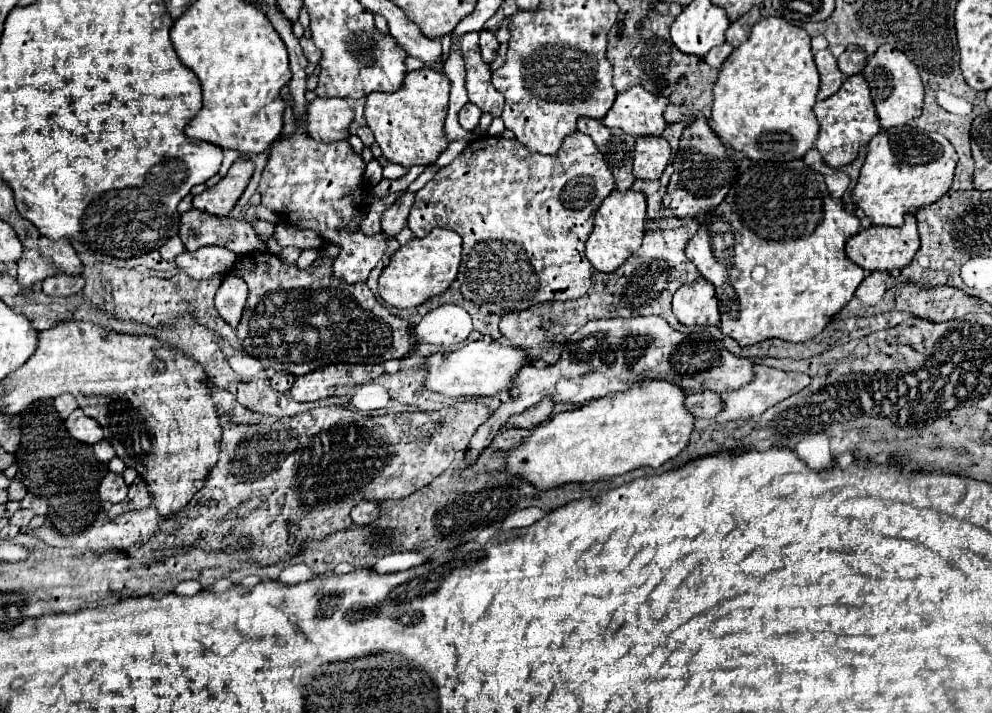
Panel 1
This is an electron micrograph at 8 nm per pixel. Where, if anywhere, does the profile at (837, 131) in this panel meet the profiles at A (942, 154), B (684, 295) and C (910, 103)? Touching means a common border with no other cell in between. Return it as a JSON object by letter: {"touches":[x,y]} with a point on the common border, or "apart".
{"A":{"touches":[872,137]},"B":"apart","C":{"touches":[872,100]}}

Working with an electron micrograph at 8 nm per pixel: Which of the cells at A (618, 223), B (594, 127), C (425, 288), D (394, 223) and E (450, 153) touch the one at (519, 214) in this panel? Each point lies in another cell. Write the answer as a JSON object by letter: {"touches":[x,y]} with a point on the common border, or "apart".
{"A":{"touches":[592,229]},"B":{"touches":[601,155]},"C":{"touches":[461,244]},"D":{"touches":[410,209]},"E":{"touches":[456,157]}}

